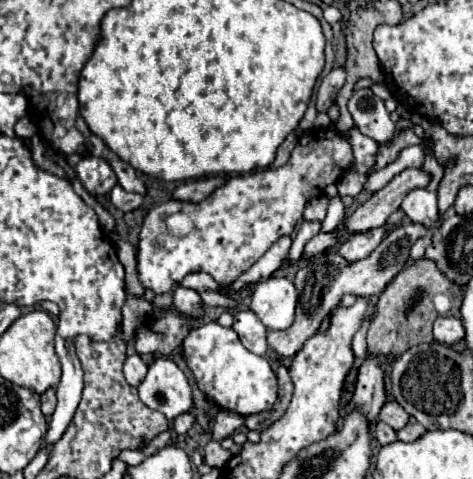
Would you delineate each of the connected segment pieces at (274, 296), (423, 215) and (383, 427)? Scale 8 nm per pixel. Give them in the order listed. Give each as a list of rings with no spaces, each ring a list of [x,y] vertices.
[[[272,276],[264,282],[258,282],[250,310],[260,318],[268,330],[286,330],[294,322],[296,308],[296,288],[288,278]]]
[[[424,188],[412,190],[402,202],[402,210],[406,212],[406,216],[412,222],[418,222],[418,224],[422,224],[430,230],[436,230],[442,224],[436,192],[430,192],[430,190],[424,190]]]
[[[376,422],[374,436],[376,436],[376,440],[378,440],[382,446],[396,442],[396,432],[394,432],[388,424],[384,424],[384,422]]]

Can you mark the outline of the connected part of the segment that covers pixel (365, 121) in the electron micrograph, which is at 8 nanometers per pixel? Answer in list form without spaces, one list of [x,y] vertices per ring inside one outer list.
[[[370,88],[356,90],[348,100],[348,110],[356,122],[356,128],[372,140],[384,144],[394,138],[394,122],[384,108],[384,102],[372,94]]]

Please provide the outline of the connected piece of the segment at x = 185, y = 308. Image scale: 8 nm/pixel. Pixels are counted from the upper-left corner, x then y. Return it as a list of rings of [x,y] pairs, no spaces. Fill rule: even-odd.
[[[180,286],[176,292],[174,292],[174,308],[188,316],[188,318],[200,318],[204,314],[202,310],[202,298],[196,290],[188,290],[184,286]]]

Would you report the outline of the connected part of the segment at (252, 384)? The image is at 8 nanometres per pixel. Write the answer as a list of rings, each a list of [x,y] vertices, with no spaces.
[[[208,322],[194,328],[184,338],[184,360],[206,398],[224,410],[238,412],[242,416],[258,414],[272,410],[278,398],[278,380],[268,360],[248,352],[238,334],[232,328],[220,326],[218,322]]]

